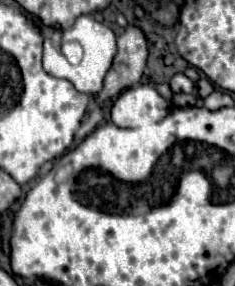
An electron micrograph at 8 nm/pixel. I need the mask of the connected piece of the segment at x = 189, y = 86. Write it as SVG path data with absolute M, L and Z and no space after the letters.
M177 73L171 77L173 93L193 93L193 81L185 73Z

